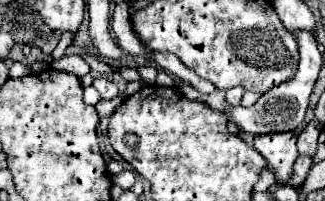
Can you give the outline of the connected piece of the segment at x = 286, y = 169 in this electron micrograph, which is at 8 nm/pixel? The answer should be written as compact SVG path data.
M270 133L254 137L254 149L266 159L266 169L276 177L276 183L286 183L292 177L298 157L294 133Z

